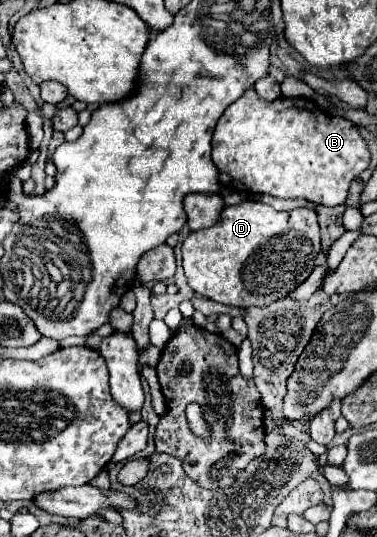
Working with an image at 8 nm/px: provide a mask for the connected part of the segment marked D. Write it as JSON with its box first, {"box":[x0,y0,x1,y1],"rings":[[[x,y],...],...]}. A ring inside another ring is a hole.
{"box":[183,201,319,309],"rings":[[[245,201],[225,207],[217,225],[187,235],[183,241],[183,271],[187,275],[189,287],[211,301],[243,309],[253,305],[261,307],[271,305],[295,291],[295,287],[299,287],[311,275],[319,253],[319,223],[315,211],[303,207],[281,213],[261,201]]]}

